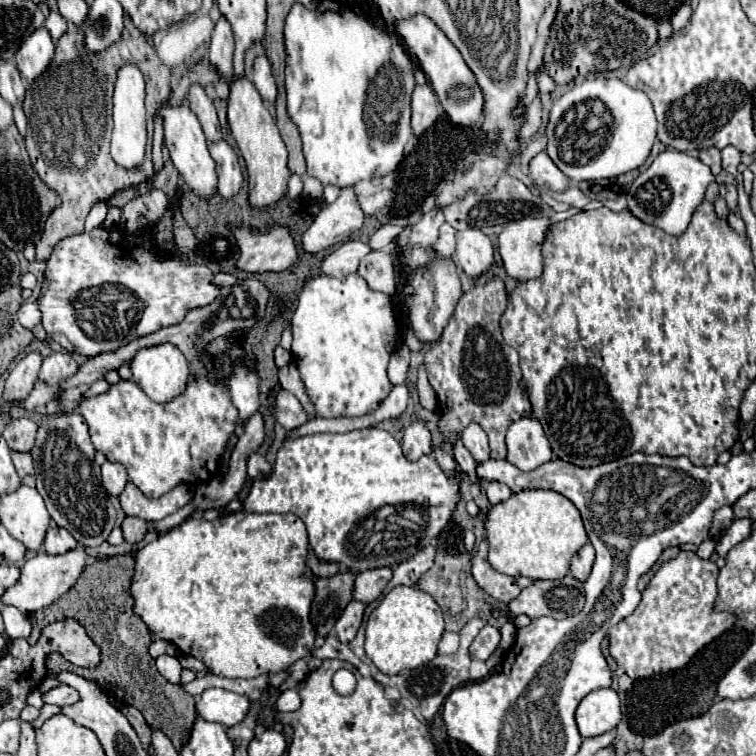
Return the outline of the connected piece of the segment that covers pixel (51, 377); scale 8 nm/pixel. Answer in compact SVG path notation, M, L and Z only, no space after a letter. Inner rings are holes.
M53 351L49 357L43 359L43 365L39 369L39 379L43 379L49 385L57 385L59 381L75 375L77 369L79 369L79 365L71 353Z

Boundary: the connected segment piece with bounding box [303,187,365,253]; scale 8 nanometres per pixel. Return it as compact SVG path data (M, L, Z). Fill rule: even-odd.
M353 187L341 189L337 201L325 205L315 217L313 225L303 235L303 249L309 253L323 251L331 245L343 243L349 235L363 227L365 213L357 201Z

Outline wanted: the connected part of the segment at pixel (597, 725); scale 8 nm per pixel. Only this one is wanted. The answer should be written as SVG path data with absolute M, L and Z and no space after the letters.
M613 687L591 691L577 707L577 727L583 737L595 737L617 727L621 721L619 695Z

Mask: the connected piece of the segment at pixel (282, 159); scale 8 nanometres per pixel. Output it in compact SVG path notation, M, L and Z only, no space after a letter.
M235 77L229 83L227 121L249 171L249 203L259 209L269 207L287 193L287 179L291 175L287 169L287 149L281 141L275 119L265 109L257 87L247 77Z

